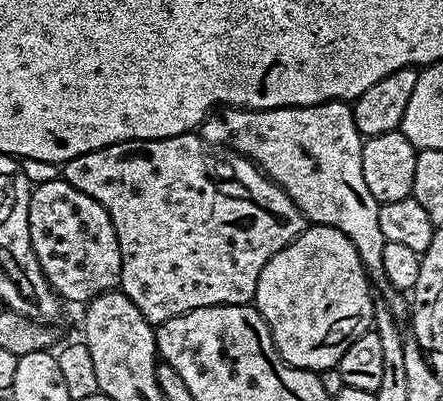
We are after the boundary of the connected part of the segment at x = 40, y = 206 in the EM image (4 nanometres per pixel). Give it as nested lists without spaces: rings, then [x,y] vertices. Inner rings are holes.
[[[56,177],[32,188],[29,203],[29,233],[42,273],[51,289],[58,293],[62,300],[81,305],[95,298],[98,293],[110,292],[118,286],[121,273],[120,244],[117,243],[117,235],[108,212],[101,203],[89,198],[89,195],[85,195],[63,178]]]

